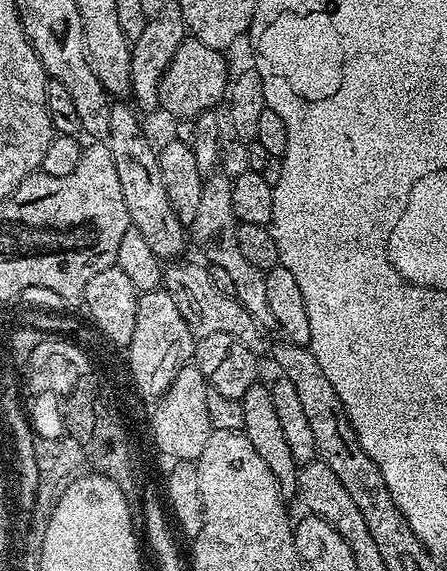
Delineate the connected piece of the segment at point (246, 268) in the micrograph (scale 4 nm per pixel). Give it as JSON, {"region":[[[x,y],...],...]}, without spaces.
{"region":[[[218,171],[213,175],[207,176],[204,180],[204,196],[200,198],[200,208],[196,210],[196,219],[192,219],[192,223],[188,227],[189,236],[198,244],[198,249],[207,257],[205,260],[210,265],[216,267],[224,267],[224,271],[228,271],[228,275],[232,279],[232,284],[236,286],[234,296],[238,302],[248,311],[248,315],[252,315],[252,319],[256,319],[256,323],[263,331],[277,330],[276,315],[272,315],[272,307],[268,307],[268,291],[264,288],[266,282],[265,272],[256,267],[252,267],[252,263],[248,263],[248,259],[244,259],[244,254],[240,251],[240,243],[236,243],[236,235],[240,222],[234,218],[232,211],[232,191],[230,190],[231,178],[225,173]]]}

